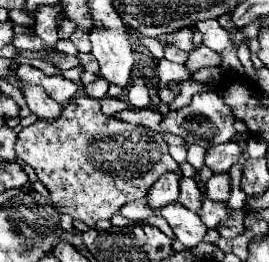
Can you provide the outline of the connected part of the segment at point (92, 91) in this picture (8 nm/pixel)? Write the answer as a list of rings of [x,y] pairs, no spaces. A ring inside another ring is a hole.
[[[96,75],[96,81],[94,83],[88,83],[84,87],[84,95],[88,97],[96,97],[96,99],[104,99],[106,93],[108,93],[108,81],[104,79],[104,75]]]

